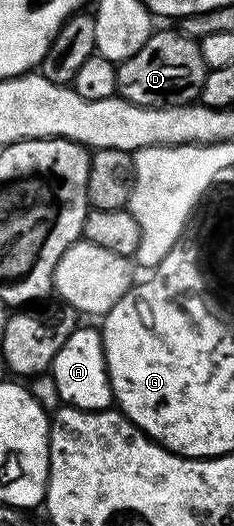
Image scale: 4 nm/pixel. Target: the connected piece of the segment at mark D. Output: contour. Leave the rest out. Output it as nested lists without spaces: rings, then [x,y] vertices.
[[[155,29],[140,52],[117,63],[117,97],[137,106],[180,106],[193,103],[201,95],[208,73],[201,45],[174,30]]]

